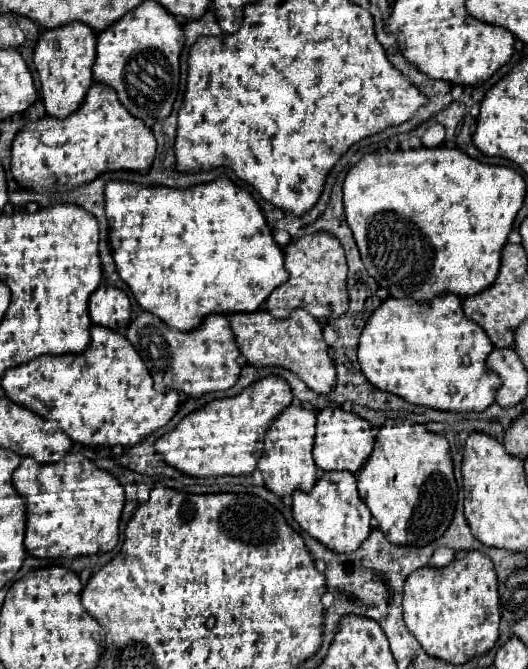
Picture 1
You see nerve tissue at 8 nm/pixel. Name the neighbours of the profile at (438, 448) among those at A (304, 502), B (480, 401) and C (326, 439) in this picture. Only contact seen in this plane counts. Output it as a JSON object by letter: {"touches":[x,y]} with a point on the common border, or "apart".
{"A":{"touches":[360,496]},"B":"apart","C":{"touches":[370,452]}}

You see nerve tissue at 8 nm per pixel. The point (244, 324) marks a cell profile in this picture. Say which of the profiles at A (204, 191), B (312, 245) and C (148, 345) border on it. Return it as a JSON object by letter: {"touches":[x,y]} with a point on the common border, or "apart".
{"A":{"touches":[245,311]},"B":{"touches":[290,312]},"C":{"touches":[233,334]}}

